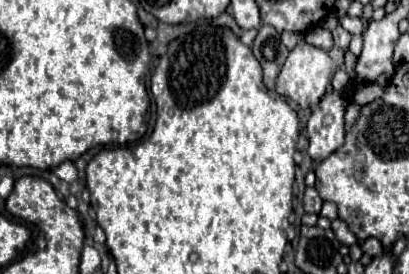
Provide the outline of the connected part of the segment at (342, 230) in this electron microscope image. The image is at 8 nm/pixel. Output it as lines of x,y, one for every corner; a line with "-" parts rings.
335,219
335,221
331,223
331,229
335,231
335,235
337,235
337,239
339,239
341,243
345,243
345,245
353,245
353,243
357,243
357,237
349,231
349,227
347,227
345,221

